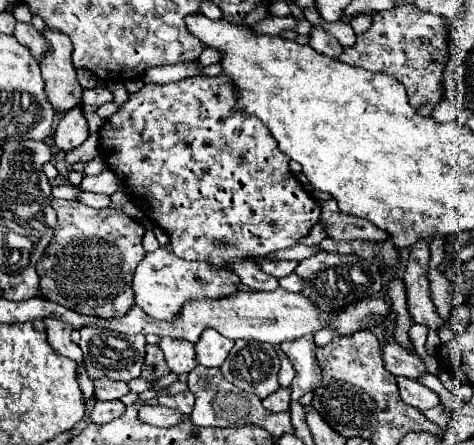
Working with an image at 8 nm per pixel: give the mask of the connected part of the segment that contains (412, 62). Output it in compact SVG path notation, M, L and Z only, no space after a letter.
M406 3L388 11L378 11L370 29L358 35L354 47L344 49L340 61L352 67L362 67L372 73L386 73L398 79L406 87L410 105L418 111L418 115L430 115L438 101L442 101L444 97L442 77L446 61L450 61L448 55L450 51L442 17L434 17L420 11L416 5Z

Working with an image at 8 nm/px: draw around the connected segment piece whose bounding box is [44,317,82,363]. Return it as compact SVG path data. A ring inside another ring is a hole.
M52 317L46 319L44 325L46 325L48 341L50 341L50 345L54 347L54 351L60 353L60 355L64 355L64 357L74 359L76 363L80 363L80 361L82 361L82 351L80 351L78 345L74 345L74 343L70 341L70 333L72 333L70 325L66 325L66 323L58 321L58 319L52 319Z

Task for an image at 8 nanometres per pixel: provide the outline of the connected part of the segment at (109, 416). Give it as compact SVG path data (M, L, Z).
M96 401L92 407L92 413L90 413L90 421L92 423L108 423L108 421L116 419L122 411L124 411L122 401Z

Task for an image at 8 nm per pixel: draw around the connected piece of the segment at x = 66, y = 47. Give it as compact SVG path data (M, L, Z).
M44 29L48 43L48 53L40 61L42 79L46 83L46 97L54 105L54 113L64 113L72 105L80 103L82 87L76 79L76 69L72 65L72 43L62 37L60 31Z

